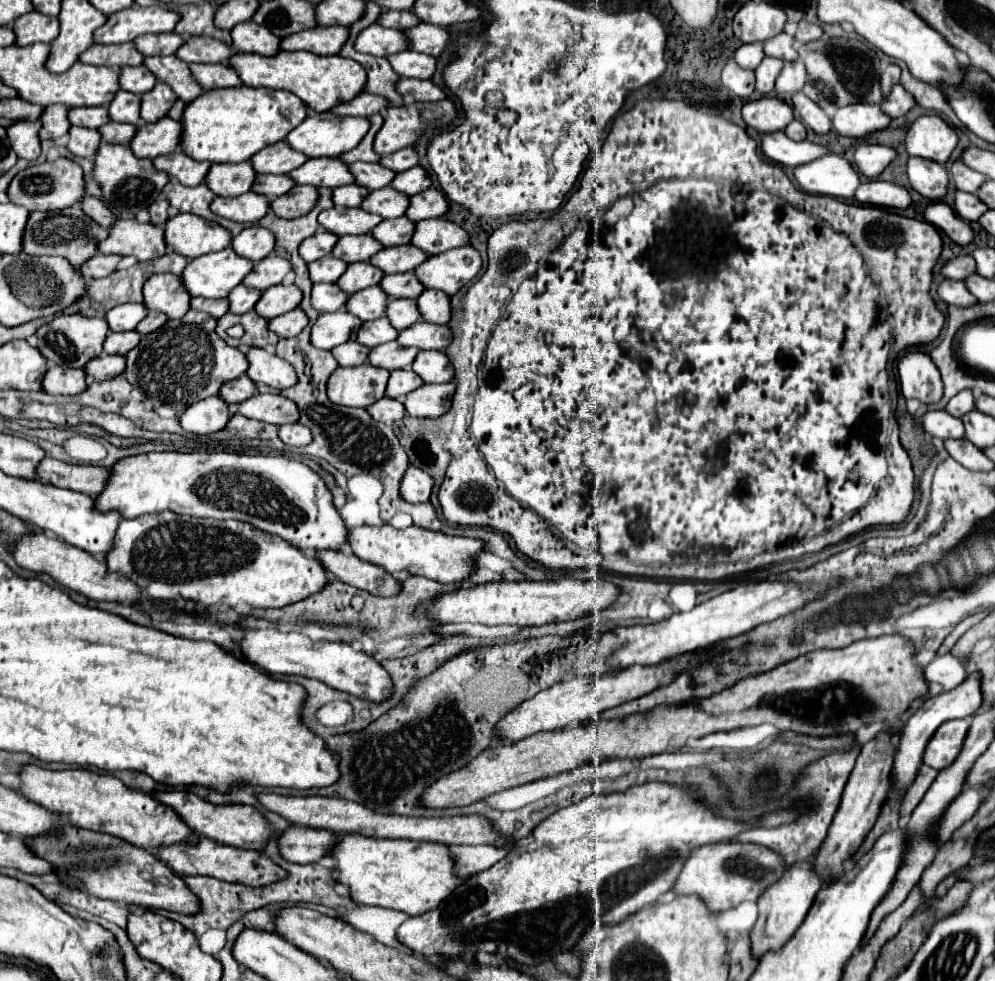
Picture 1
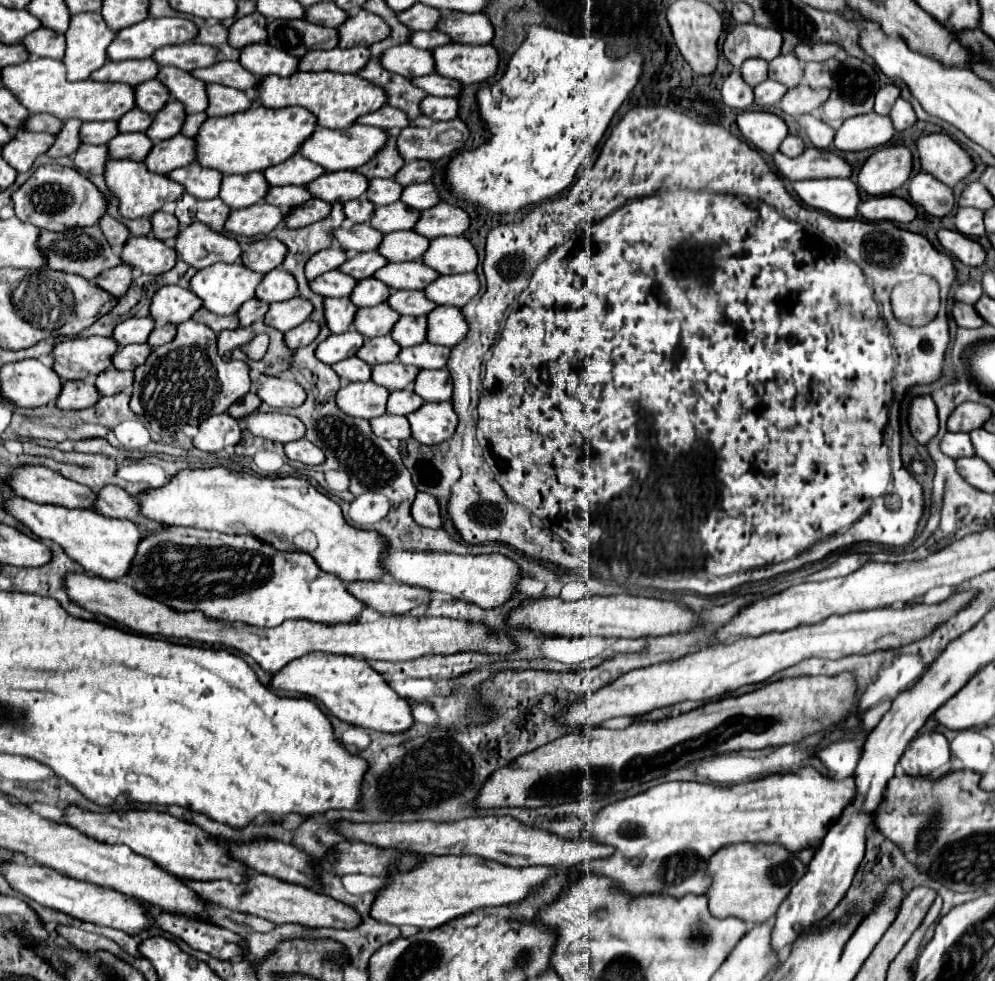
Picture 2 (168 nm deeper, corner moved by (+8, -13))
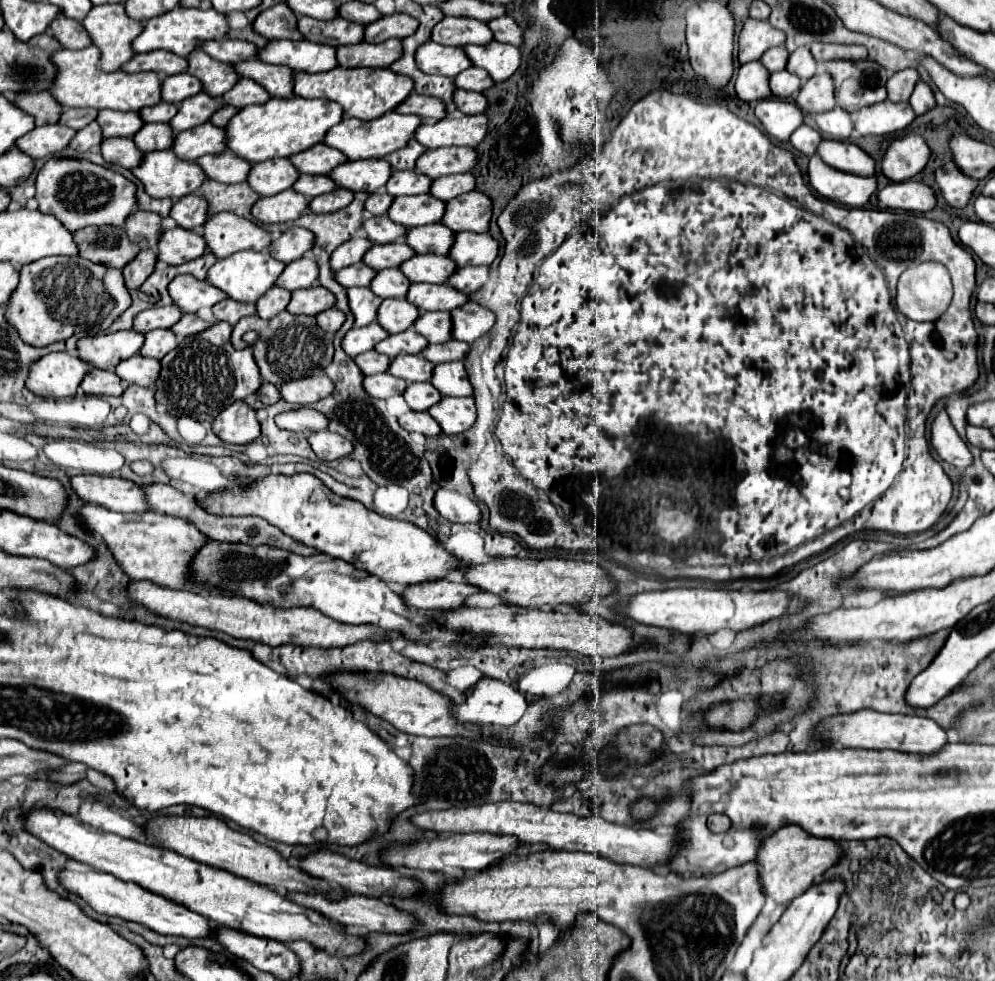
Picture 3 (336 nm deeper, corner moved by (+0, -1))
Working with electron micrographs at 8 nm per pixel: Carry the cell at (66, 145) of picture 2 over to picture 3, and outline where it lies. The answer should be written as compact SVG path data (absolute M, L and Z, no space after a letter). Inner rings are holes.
M91 122L91 124L87 124L85 128L81 128L81 130L75 134L75 138L69 142L69 146L71 146L73 150L77 150L77 152L87 152L87 150L91 150L93 146L99 146L101 140L103 140L103 136L101 136L99 124L97 124L97 122Z

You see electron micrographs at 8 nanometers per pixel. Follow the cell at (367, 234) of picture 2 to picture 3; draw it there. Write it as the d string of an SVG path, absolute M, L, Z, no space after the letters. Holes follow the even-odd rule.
M373 216L369 220L363 222L363 232L367 234L367 238L373 244L387 244L387 242L395 242L399 238L405 236L407 228L401 224L395 224L393 220L389 220L387 216Z

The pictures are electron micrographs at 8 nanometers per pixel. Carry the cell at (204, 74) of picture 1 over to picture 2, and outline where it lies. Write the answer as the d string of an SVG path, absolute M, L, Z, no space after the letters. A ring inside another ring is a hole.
M207 84L207 94L209 94L209 108L207 108L209 116L227 116L227 114L245 112L253 104L245 92L229 86Z

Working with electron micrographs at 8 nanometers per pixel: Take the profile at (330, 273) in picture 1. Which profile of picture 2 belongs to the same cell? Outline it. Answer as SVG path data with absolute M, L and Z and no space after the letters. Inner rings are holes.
M331 270L323 276L319 276L317 280L311 282L313 292L325 296L325 298L343 298L343 296L351 296L351 290L355 288L357 280L339 272L339 270Z

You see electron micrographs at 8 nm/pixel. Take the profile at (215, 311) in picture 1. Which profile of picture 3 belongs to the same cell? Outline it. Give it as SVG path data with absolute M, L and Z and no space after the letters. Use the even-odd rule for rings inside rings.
M227 298L227 300L221 300L219 304L213 306L213 314L215 314L217 320L225 320L233 326L241 318L255 314L255 304L239 304L239 302Z

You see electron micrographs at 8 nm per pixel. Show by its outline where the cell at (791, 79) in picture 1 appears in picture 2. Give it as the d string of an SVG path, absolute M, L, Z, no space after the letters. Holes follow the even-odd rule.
M805 82L799 84L797 88L787 90L787 94L781 98L779 106L785 114L791 116L801 116L801 114L811 114L815 112L825 100L829 98L829 90L821 88L821 90L813 90L809 88Z

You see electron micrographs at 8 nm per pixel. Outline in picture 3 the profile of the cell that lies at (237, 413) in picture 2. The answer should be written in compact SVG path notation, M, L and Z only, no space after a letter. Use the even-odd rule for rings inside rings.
M263 382L261 384L261 388L257 390L257 398L263 402L263 404L275 404L281 396L279 396L279 390L273 386L273 384L269 384L269 382Z

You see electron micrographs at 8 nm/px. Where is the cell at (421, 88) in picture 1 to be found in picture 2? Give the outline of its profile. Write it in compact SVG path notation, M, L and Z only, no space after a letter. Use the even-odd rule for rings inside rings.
M427 96L421 102L421 110L431 120L451 120L451 118L457 118L457 114L459 114L459 102L457 102L457 98Z

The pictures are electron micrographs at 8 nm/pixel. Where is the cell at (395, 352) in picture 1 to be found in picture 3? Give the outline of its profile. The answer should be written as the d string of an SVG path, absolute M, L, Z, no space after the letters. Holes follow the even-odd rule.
M401 354L391 360L389 374L403 378L407 382L427 382L431 380L433 366L435 364L425 360L421 354Z

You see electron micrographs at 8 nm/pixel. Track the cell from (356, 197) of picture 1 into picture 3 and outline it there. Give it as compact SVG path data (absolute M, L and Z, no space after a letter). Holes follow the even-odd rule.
M377 190L365 200L365 210L369 210L373 216L383 216L383 214L387 214L391 202L393 202L393 198L385 190Z

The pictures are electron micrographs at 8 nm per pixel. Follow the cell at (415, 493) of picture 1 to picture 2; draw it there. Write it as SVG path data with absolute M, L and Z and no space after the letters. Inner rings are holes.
M419 492L415 502L413 502L413 506L411 506L411 514L413 514L413 518L415 518L415 522L419 526L443 528L439 502L435 500L435 496L427 496L425 492Z

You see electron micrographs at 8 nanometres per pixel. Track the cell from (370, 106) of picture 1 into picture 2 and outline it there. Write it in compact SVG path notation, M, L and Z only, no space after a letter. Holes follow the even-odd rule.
M383 106L377 112L371 112L367 116L361 116L357 120L359 124L369 124L369 126L379 126L379 128L395 128L395 130L403 130L407 126L411 126L411 120L407 118L407 114L399 108L391 108L391 106Z

